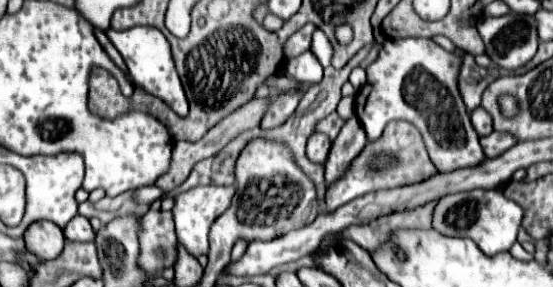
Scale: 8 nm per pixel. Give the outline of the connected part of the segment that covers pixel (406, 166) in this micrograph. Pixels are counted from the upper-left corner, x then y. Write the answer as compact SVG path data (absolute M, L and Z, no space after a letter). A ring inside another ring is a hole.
M392 121L386 125L382 137L374 143L368 143L364 147L364 151L356 157L356 161L352 161L348 173L336 181L334 185L328 187L326 191L326 213L334 213L338 207L346 205L348 201L360 197L360 195L366 195L370 191L380 191L380 189L394 189L394 187L404 187L404 185L412 185L412 183L420 183L432 175L436 175L438 169L432 165L426 149L424 149L424 143L422 143L422 137L420 137L420 131L408 123L408 121ZM372 157L386 157L390 161L390 167L386 169L372 169L370 167L370 161Z

